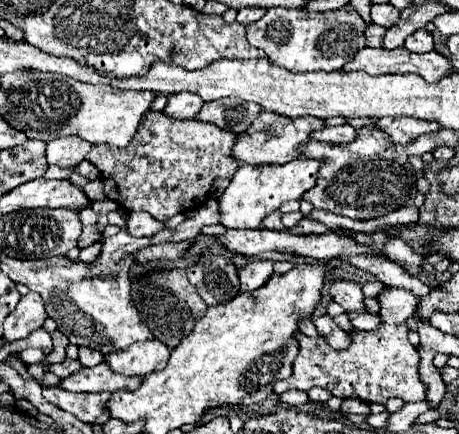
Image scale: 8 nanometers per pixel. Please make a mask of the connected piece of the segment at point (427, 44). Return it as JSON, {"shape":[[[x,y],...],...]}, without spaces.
{"shape":[[[426,28],[416,30],[414,34],[410,34],[404,42],[404,46],[410,52],[432,52],[434,50],[434,42],[432,42],[432,34]]]}

